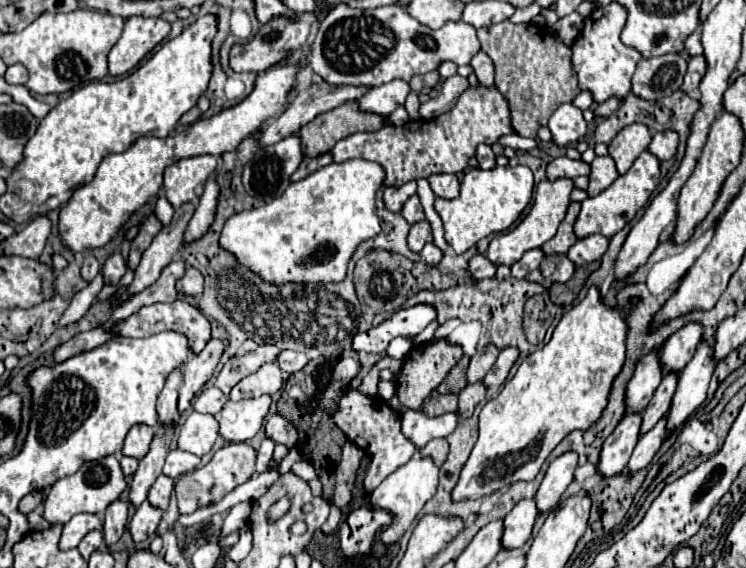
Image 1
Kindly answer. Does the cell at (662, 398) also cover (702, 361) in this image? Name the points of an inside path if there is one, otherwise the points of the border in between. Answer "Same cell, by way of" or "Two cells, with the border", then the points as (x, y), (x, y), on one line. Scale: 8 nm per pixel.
Two cells, with the border (667, 416), (672, 404), (672, 399), (674, 398), (678, 386), (679, 372)

